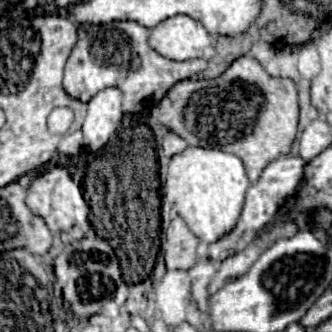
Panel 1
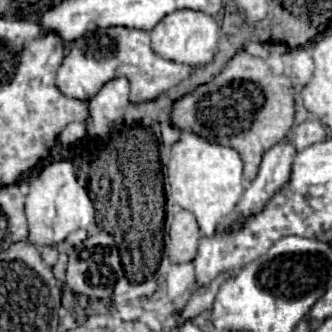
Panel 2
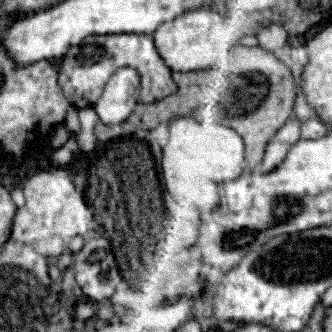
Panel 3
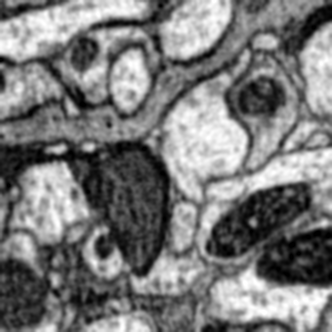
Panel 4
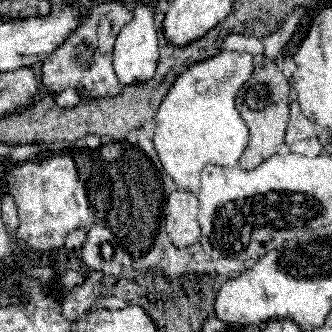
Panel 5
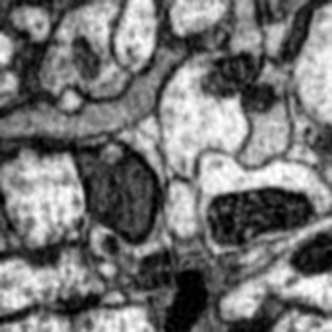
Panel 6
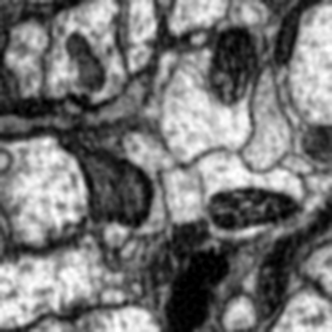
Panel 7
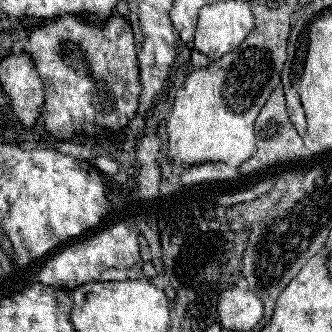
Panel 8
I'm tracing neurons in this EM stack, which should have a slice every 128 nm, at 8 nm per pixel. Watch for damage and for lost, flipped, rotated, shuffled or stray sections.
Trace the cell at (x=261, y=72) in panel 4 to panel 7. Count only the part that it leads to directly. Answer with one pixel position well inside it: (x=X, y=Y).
(x=272, y=137)

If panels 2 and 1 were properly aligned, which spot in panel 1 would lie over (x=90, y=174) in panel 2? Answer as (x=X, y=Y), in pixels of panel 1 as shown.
(x=86, y=174)

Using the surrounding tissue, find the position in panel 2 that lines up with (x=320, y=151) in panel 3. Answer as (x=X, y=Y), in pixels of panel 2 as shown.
(x=318, y=158)

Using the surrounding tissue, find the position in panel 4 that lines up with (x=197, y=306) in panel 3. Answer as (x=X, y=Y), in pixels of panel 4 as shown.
(x=191, y=310)

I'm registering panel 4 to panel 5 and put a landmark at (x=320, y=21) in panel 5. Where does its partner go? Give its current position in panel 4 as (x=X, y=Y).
(x=318, y=18)

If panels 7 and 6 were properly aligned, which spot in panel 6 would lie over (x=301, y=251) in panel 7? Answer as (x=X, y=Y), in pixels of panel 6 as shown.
(x=299, y=254)

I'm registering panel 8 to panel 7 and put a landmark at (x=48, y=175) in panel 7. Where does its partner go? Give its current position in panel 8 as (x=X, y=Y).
(x=50, y=184)

